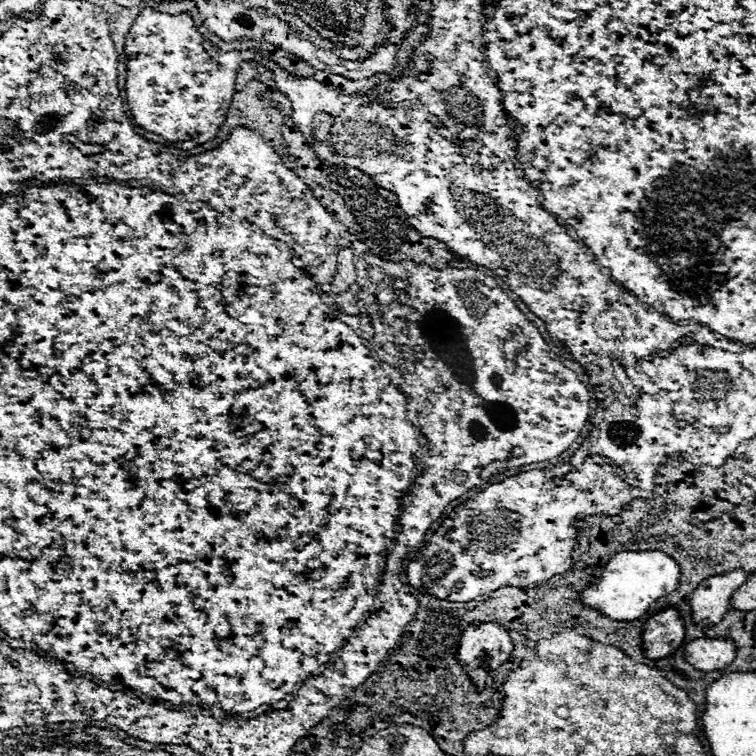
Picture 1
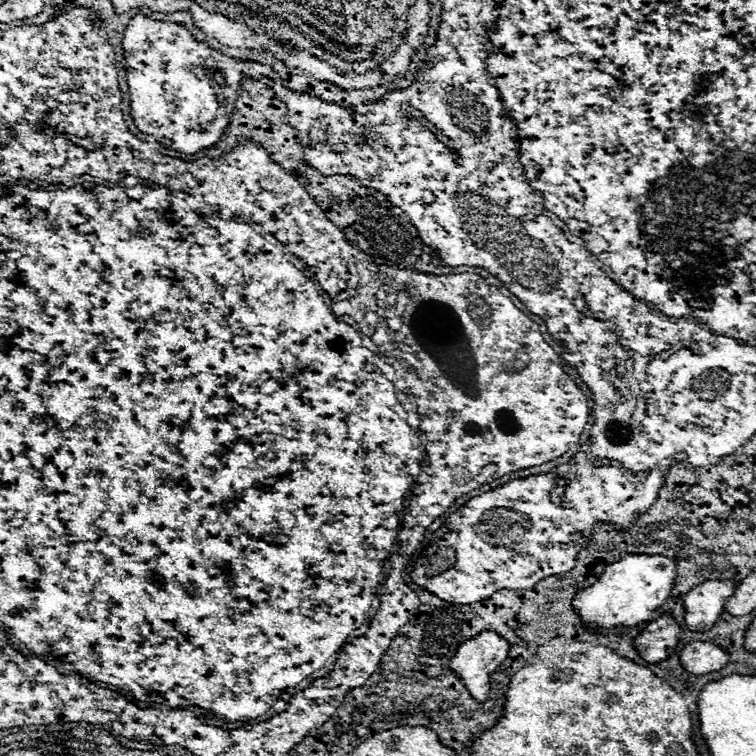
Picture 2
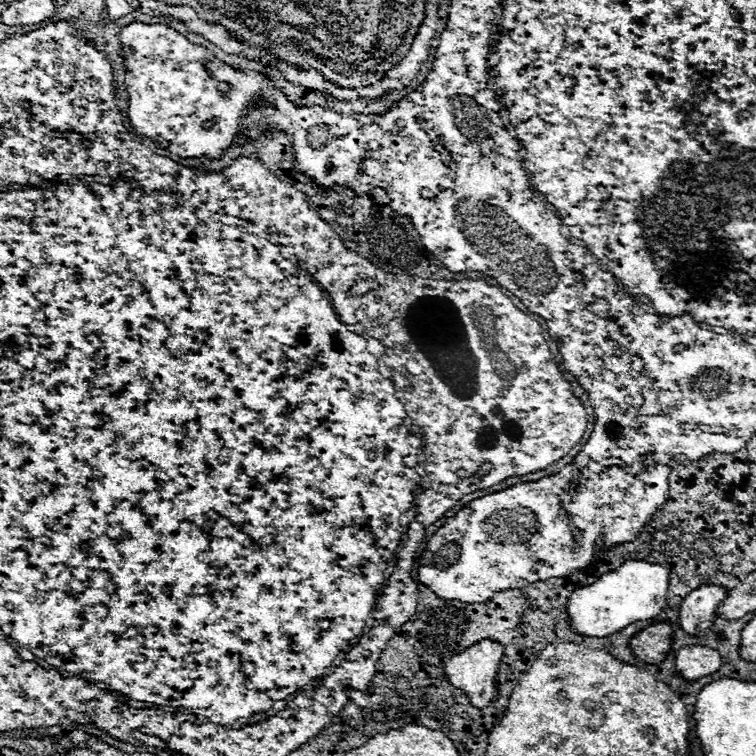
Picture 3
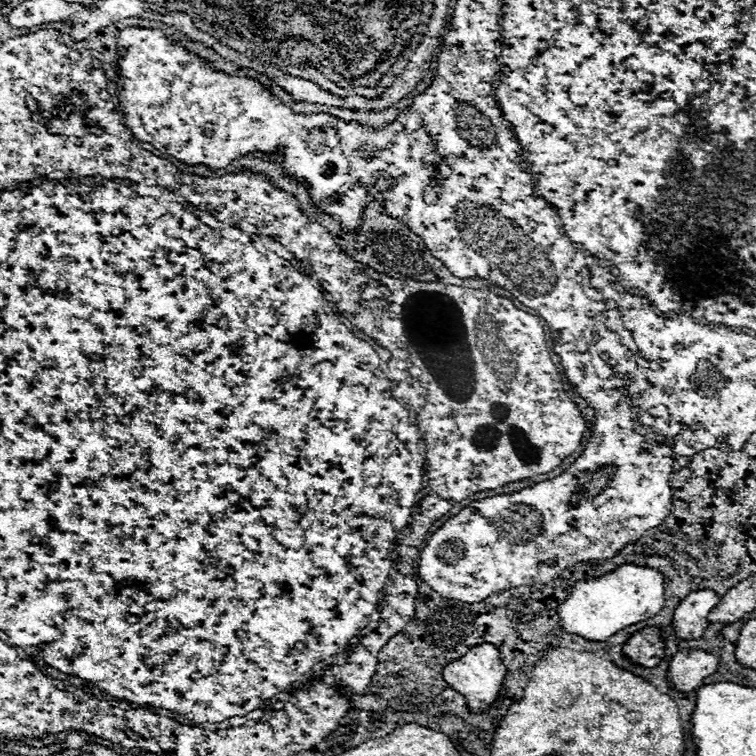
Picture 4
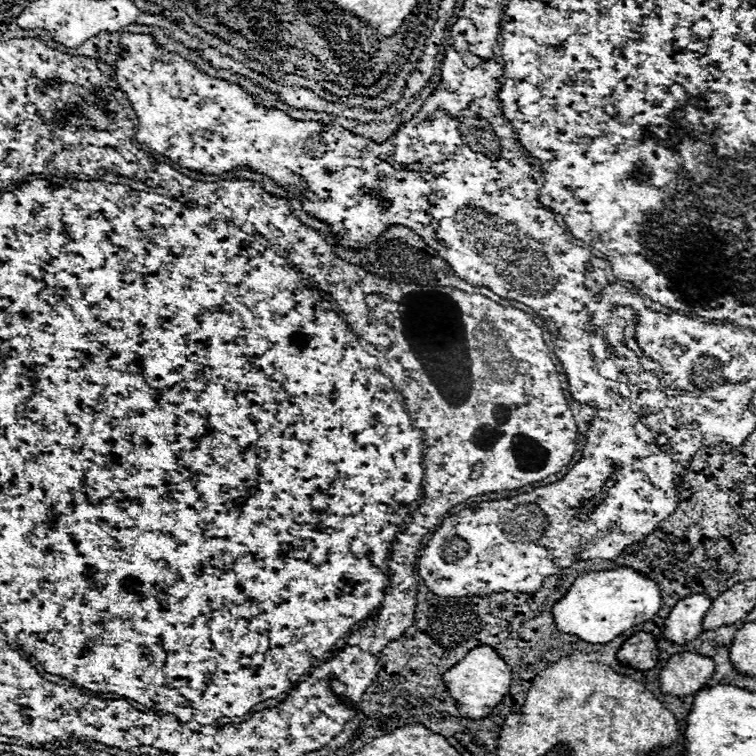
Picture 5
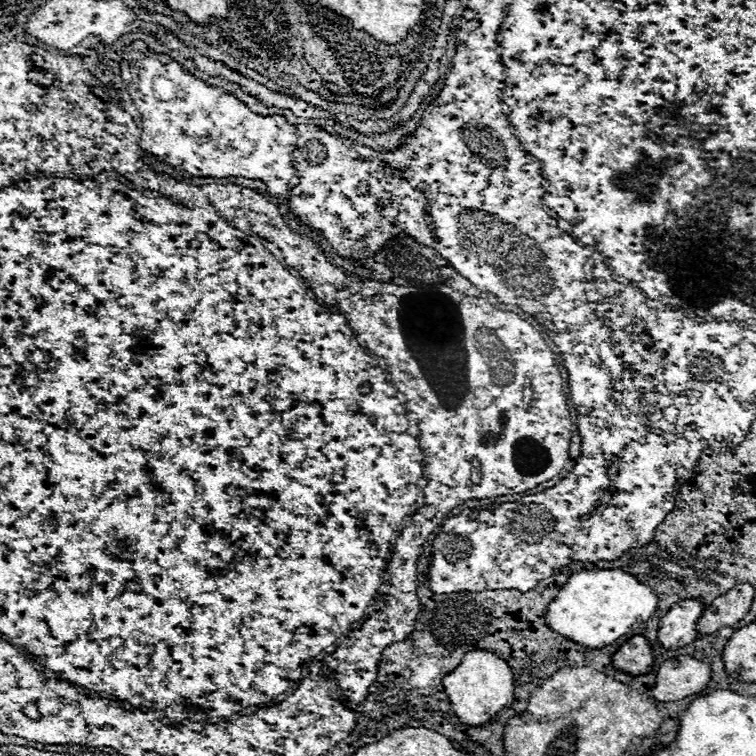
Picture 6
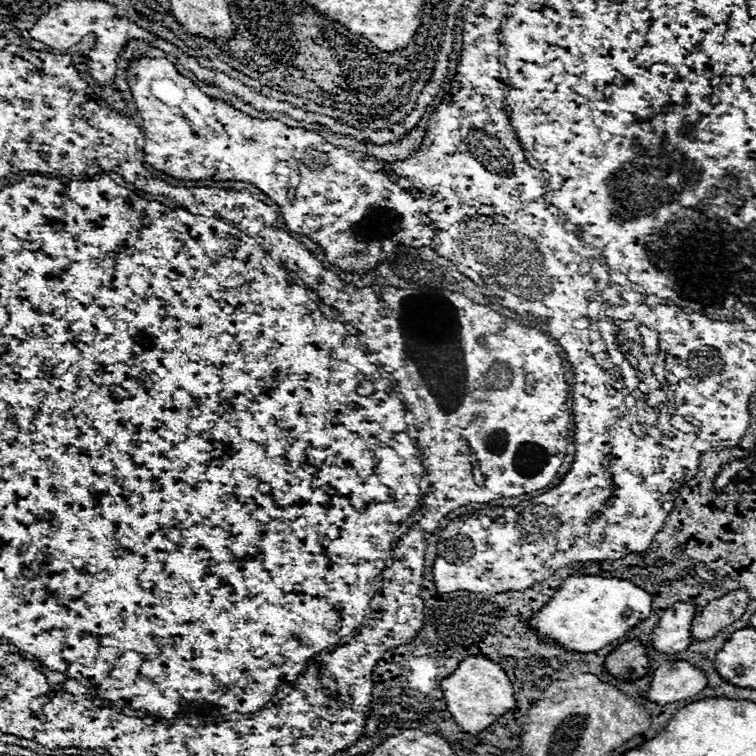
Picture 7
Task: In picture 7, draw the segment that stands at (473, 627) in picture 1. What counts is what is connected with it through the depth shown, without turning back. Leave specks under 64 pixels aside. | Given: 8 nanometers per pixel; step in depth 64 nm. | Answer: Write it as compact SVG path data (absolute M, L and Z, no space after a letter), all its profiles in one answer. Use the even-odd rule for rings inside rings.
M466 656L460 666L440 682L440 686L456 724L460 724L460 728L470 734L486 730L498 716L516 706L514 688L508 674L500 664L492 662L488 656Z

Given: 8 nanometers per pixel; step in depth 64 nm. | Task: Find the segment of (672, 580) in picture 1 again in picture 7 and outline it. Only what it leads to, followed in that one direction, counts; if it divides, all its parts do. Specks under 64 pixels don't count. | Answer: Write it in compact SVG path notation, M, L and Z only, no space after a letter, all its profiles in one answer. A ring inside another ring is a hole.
M598 574L570 576L562 582L560 590L542 606L538 614L530 620L534 628L544 636L558 640L566 650L576 652L596 652L614 640L626 636L638 622L646 620L652 612L652 594L644 592L630 580L606 578Z

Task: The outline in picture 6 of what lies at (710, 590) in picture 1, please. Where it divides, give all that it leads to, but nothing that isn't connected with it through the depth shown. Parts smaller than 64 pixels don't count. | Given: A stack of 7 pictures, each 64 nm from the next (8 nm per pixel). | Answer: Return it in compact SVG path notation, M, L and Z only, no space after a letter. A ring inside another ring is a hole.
M696 598L676 602L660 622L658 642L664 648L674 650L674 648L682 648L690 644L692 640L696 640L698 636L696 622L700 620L704 610L706 606Z

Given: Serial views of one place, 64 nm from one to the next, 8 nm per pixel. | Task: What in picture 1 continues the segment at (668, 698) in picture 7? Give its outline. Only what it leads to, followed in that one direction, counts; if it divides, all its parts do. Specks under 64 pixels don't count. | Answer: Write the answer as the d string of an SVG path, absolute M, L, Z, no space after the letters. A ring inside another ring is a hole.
M698 638L686 646L686 660L704 672L720 670L734 658L736 642L728 638Z

